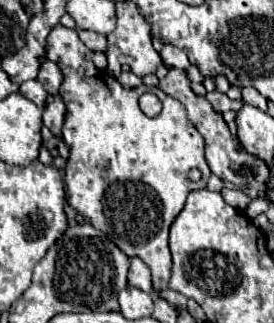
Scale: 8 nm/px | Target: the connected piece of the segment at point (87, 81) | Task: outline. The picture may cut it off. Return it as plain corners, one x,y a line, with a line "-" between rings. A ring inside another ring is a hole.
54,27
48,35
46,57
54,61
64,75
60,95
68,109
62,127
62,139
70,149
70,159
64,169
68,203
82,213
90,225
110,235
128,257
138,255
152,271
154,289
164,289
172,267
168,229
184,209
188,193
206,187
210,177
202,137
186,119
182,103
158,87
140,85
136,89
124,89
114,77
104,77
108,73
94,67
90,59
92,51
80,41
76,29
-
142,93
160,97
164,109
156,119
148,119
140,111
138,97
-
192,167
202,171
198,183
188,179

